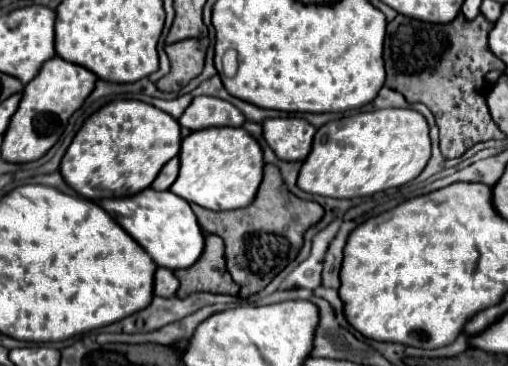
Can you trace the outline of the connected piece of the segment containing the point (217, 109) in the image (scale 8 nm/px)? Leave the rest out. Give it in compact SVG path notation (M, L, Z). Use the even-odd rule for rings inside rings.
M196 97L180 117L180 125L198 131L208 127L242 127L246 117L232 105L218 97Z

